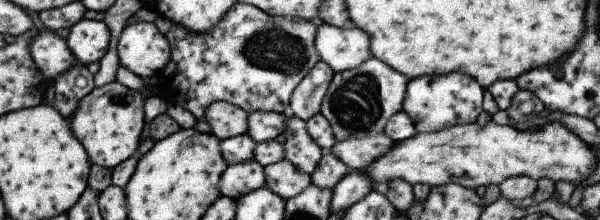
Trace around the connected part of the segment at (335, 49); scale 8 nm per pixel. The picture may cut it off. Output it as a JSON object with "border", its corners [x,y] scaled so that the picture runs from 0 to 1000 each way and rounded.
{"border":[[[542,105],[527,118],[523,227],[527,227],[532,277],[540,282],[553,327],[595,309],[607,273],[618,264],[617,218],[613,218],[613,164],[603,136],[588,118],[562,127]]]}

